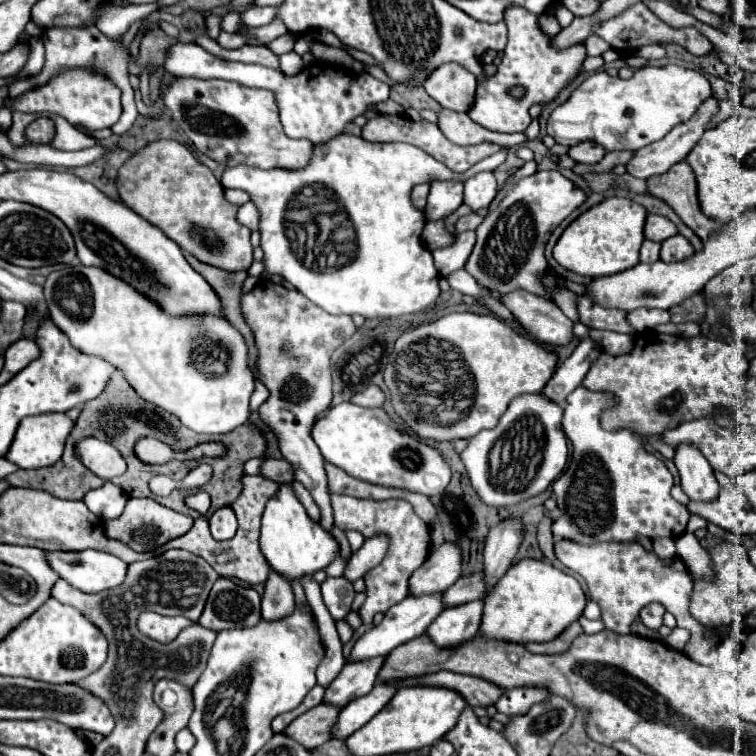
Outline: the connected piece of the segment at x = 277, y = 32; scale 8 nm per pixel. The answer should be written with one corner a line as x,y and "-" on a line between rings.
275,19
275,21
269,23
269,25
263,25
263,27
246,28
247,31
250,32
251,37
258,39
258,41
263,44
268,44
274,39
287,33
287,27
285,27
279,19

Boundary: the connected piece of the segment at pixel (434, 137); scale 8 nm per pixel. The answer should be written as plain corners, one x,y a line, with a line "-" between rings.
379,115
379,117
373,117
367,121
367,125
363,127
363,139
367,141
403,141
403,143
411,143
419,149
423,149
425,153
429,153
431,157
435,157
437,161
445,163
449,169
457,171
457,173
463,173
467,171
471,165
475,165
477,161
485,159
485,157
491,157
495,155
497,151
501,151
499,145
493,145
493,143
481,143
481,145
471,145
471,147
459,147
455,143
451,143
437,125
429,123
429,121
423,121
423,123
415,123
411,119
405,119
405,117
399,117
399,115

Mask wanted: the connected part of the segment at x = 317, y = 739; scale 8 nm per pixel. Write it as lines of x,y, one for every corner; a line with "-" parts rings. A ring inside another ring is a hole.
321,703
313,709
309,709
307,713
299,715
295,721
291,721
283,733
287,733
299,745
303,745
311,751
331,739
331,725
335,723
339,711
341,711
339,707

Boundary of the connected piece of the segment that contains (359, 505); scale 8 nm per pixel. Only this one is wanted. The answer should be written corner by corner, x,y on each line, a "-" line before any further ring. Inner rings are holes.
331,495
331,505
335,513
335,525
339,529
357,529
363,533
363,537
371,537
375,533
387,533
391,539
391,547
387,551
387,557
373,567
363,579
367,585
367,601
359,609
363,623
371,623
375,613
385,613
395,603
403,601
407,597
407,581
411,573
427,559
427,547
429,547
429,527
415,515
411,503
405,499
357,499
347,495

